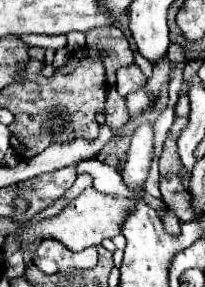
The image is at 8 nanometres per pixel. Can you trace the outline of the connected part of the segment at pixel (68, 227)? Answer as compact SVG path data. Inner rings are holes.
M86 188L58 216L24 228L20 232L20 240L34 242L34 240L44 240L44 238L54 238L54 240L62 242L68 250L80 252L90 246L102 244L102 240L106 240L106 238L118 236L122 232L122 222L126 220L126 214L130 214L130 210L134 210L134 200L120 198L120 196L108 196L108 194L100 194L96 188Z

